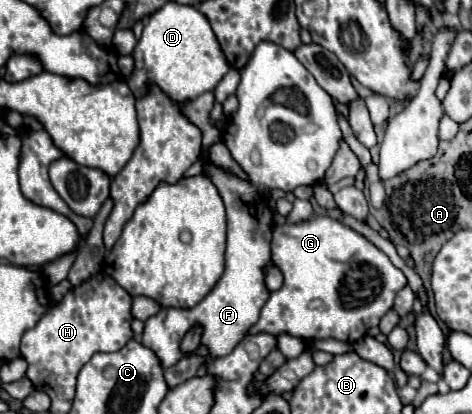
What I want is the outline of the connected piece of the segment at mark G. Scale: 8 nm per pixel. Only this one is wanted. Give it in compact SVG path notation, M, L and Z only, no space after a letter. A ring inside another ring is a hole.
M314 215L302 223L284 223L282 227L274 227L272 239L272 259L276 267L284 275L282 289L274 291L266 305L262 307L258 323L248 333L290 333L294 337L304 339L326 339L334 337L346 343L354 343L370 327L378 327L380 319L388 309L392 309L396 293L406 285L404 273L392 265L392 261L366 237L340 223L338 219L326 215ZM350 263L358 263L372 269L348 269L354 267Z

